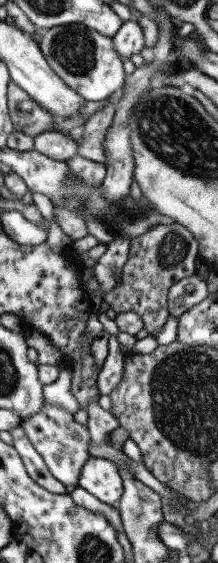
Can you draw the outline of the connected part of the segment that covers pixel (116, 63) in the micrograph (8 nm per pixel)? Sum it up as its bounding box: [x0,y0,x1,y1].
[37,24,125,101]

